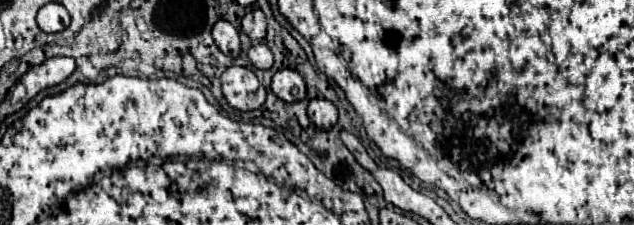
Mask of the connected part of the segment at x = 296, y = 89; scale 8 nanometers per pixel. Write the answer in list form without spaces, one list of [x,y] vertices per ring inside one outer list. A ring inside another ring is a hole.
[[[278,70],[270,88],[284,102],[300,102],[306,98],[306,84],[296,70]]]

